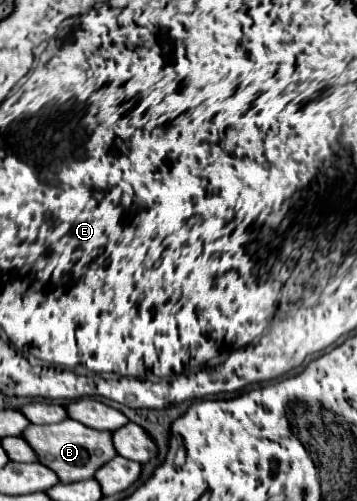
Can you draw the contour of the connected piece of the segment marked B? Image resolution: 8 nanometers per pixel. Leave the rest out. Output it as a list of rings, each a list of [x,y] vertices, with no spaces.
[[[65,419],[55,425],[27,425],[21,437],[35,451],[37,461],[49,467],[59,477],[61,483],[75,483],[75,481],[91,479],[101,465],[105,465],[107,461],[115,457],[115,447],[111,445],[109,431],[97,431],[73,419]]]

